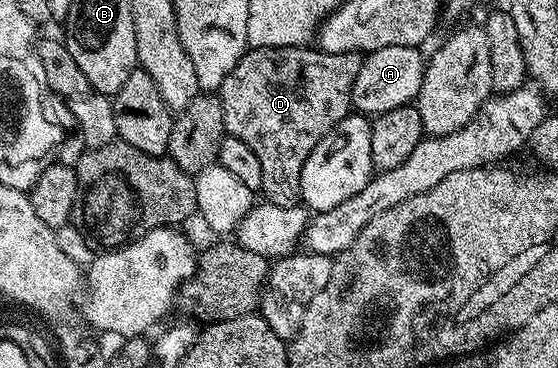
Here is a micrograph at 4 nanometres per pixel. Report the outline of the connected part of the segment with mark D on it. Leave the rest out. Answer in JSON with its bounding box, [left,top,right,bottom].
[216,45,363,208]

